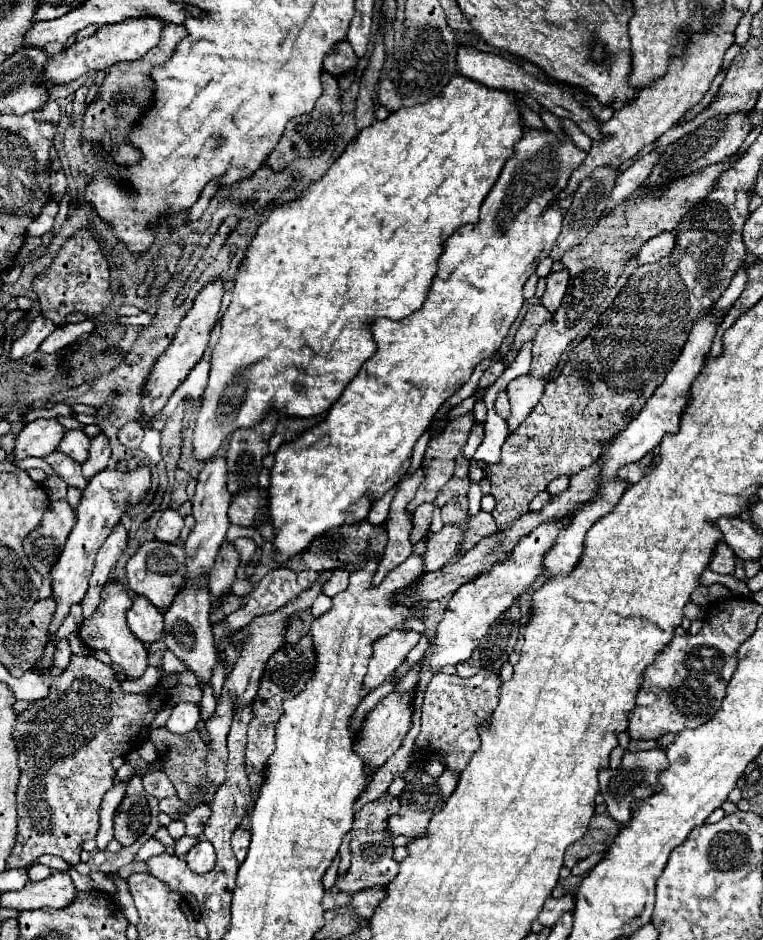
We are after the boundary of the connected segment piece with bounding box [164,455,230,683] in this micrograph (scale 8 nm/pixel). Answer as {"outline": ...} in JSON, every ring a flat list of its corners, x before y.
{"outline":[[216,455,204,463,204,469,198,475,196,495,192,499,194,505,194,517,196,525,192,533,188,535,184,543,186,551,186,579,180,589,180,595,174,597,174,603,168,607,164,615,164,643,166,647,180,657,190,671,194,671,202,681,210,681,210,671,216,663,216,651,214,651,214,635,212,635,212,623,208,619,212,601,208,593,208,573,214,565,214,559,218,555,218,549,222,541,226,539,226,531,230,527,228,521,228,507,230,507,230,493,228,485,224,485,226,479,226,461,224,455]]}

